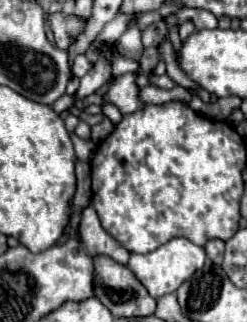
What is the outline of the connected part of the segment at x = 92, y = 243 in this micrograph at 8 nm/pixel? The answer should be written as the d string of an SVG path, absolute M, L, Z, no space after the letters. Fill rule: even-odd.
M89 205L83 209L81 213L81 221L79 221L79 237L83 247L87 249L87 253L91 257L97 255L105 255L111 257L113 261L117 261L119 265L125 265L129 261L129 251L123 249L99 223L99 217L95 213L95 209Z

